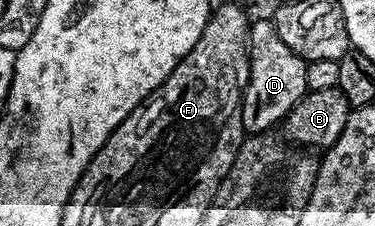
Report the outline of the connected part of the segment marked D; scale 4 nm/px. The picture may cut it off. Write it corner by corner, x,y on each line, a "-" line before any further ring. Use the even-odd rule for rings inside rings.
269,18
254,19
248,36
250,72
242,93
242,130
250,135
261,135
271,130
273,123
281,124
286,114
306,94
306,65
302,59
276,33

